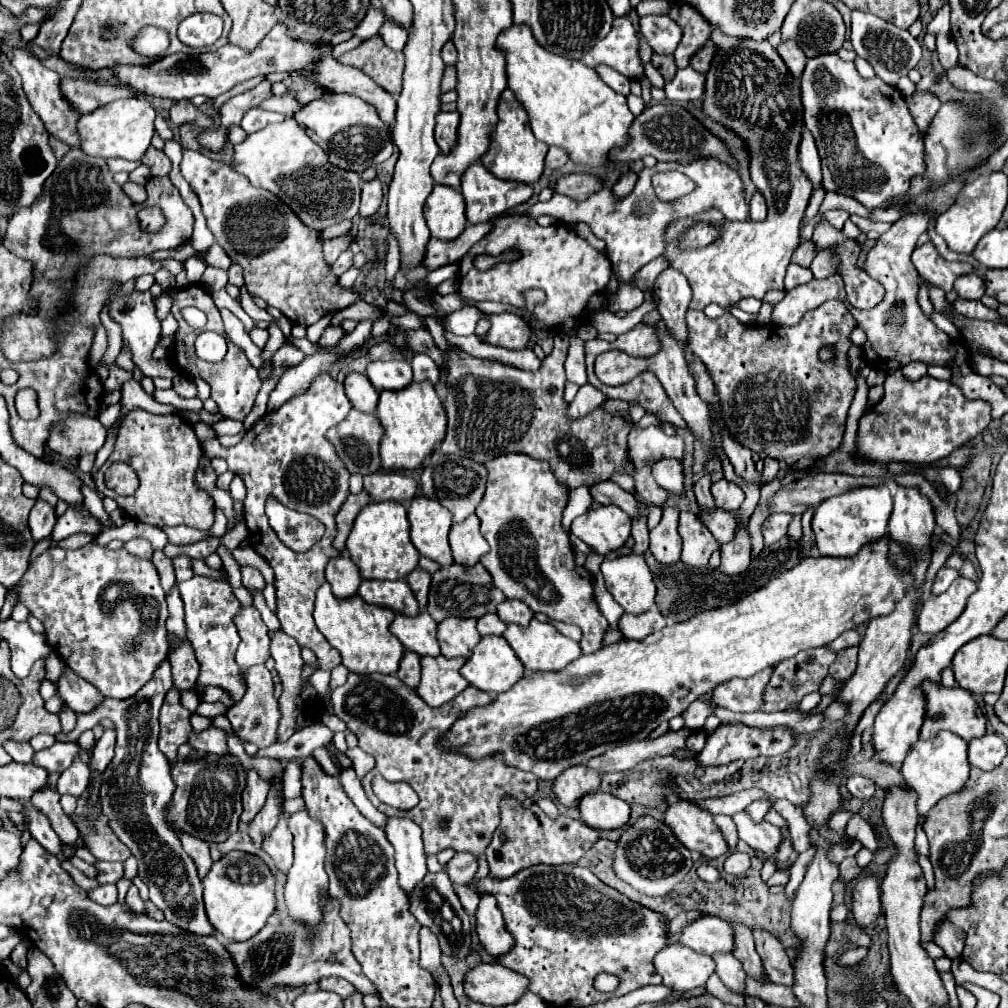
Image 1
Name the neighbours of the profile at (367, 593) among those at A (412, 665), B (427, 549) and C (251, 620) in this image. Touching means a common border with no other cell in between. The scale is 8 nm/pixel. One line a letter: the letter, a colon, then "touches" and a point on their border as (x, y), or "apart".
A: apart
B: apart
C: apart

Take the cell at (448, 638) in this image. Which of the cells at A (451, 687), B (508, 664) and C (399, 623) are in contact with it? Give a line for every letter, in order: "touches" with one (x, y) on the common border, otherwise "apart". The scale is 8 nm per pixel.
A: touches (453, 657)
B: touches (474, 648)
C: touches (437, 638)

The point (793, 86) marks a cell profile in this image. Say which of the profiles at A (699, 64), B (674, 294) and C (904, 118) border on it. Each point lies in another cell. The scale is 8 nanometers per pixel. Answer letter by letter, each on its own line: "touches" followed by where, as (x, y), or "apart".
A: touches (713, 55)
B: touches (687, 282)
C: touches (802, 103)

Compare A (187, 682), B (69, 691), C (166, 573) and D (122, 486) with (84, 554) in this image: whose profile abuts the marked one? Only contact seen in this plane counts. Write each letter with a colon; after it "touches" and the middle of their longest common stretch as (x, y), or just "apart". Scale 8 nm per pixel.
A: touches (168, 647)
B: touches (88, 681)
C: touches (157, 574)
D: apart

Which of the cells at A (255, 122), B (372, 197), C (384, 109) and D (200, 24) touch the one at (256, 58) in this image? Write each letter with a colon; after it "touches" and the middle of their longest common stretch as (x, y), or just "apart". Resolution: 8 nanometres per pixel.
A: apart
B: apart
C: touches (316, 62)
D: touches (195, 47)

